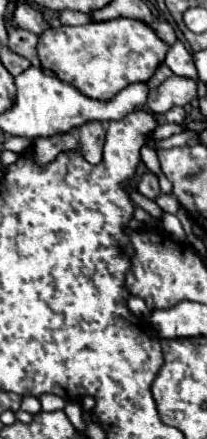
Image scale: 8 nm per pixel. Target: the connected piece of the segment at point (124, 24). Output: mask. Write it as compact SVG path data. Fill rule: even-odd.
M115 18L107 22L89 22L83 26L59 26L39 36L41 66L55 72L57 78L77 88L93 100L111 100L133 82L147 82L165 60L169 46L155 30L139 20Z

